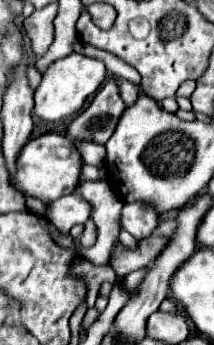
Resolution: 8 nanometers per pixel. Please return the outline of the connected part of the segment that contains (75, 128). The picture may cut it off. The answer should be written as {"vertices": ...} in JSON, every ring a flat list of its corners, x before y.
{"vertices":[[107,79,105,85,95,93,89,107,81,111,67,127,67,137,73,143,91,141,97,145,105,145,113,135,123,111,125,103,119,97,117,83,113,79]]}

